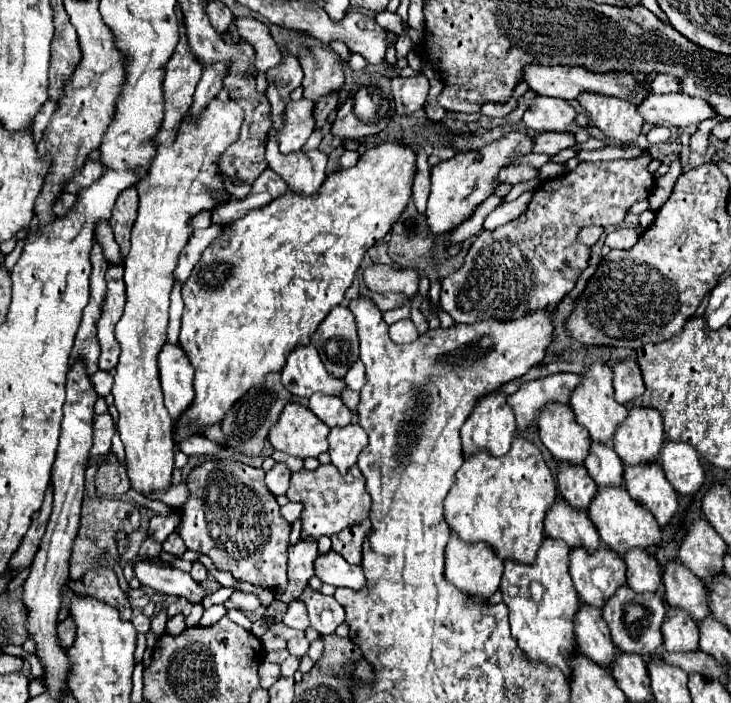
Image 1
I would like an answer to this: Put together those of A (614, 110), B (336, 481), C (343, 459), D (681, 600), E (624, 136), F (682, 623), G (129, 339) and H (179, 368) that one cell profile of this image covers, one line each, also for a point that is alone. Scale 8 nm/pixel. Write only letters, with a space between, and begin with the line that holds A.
A E
B
C
D
F
G
H

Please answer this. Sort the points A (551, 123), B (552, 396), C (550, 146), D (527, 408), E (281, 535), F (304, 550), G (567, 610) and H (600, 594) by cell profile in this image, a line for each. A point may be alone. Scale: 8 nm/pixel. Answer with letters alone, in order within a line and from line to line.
A
B D
C
E
F
G
H

